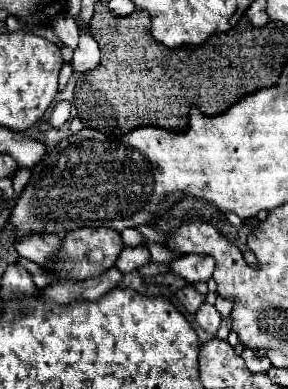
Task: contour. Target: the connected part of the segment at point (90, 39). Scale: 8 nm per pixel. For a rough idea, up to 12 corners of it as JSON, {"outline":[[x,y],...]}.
{"outline":[[91,29],[79,31],[73,71],[99,65],[101,49]]}

